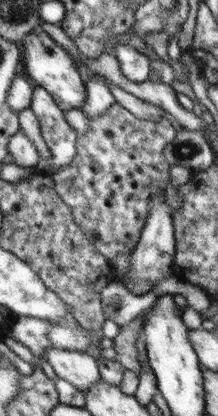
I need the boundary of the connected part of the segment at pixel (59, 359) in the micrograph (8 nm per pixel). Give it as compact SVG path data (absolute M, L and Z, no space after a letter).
M53 347L46 351L46 359L57 376L77 388L80 394L99 382L98 361L87 352Z

